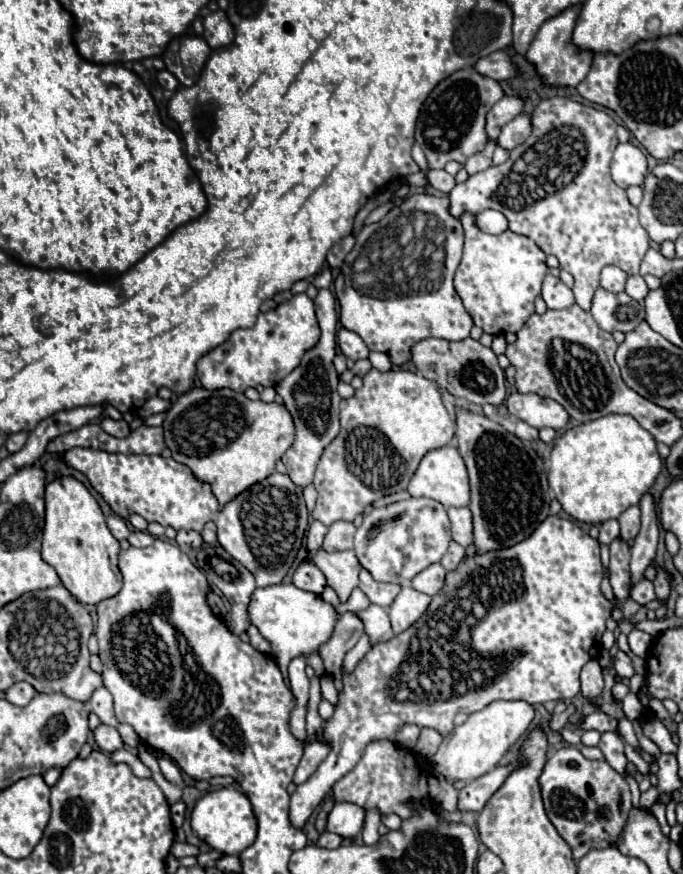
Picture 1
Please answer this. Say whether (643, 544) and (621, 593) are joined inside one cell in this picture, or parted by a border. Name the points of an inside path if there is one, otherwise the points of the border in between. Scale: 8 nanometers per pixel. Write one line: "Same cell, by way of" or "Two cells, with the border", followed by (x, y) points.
Two cells, with the border (630, 543), (631, 563), (629, 564), (629, 570), (631, 577), (631, 588)

